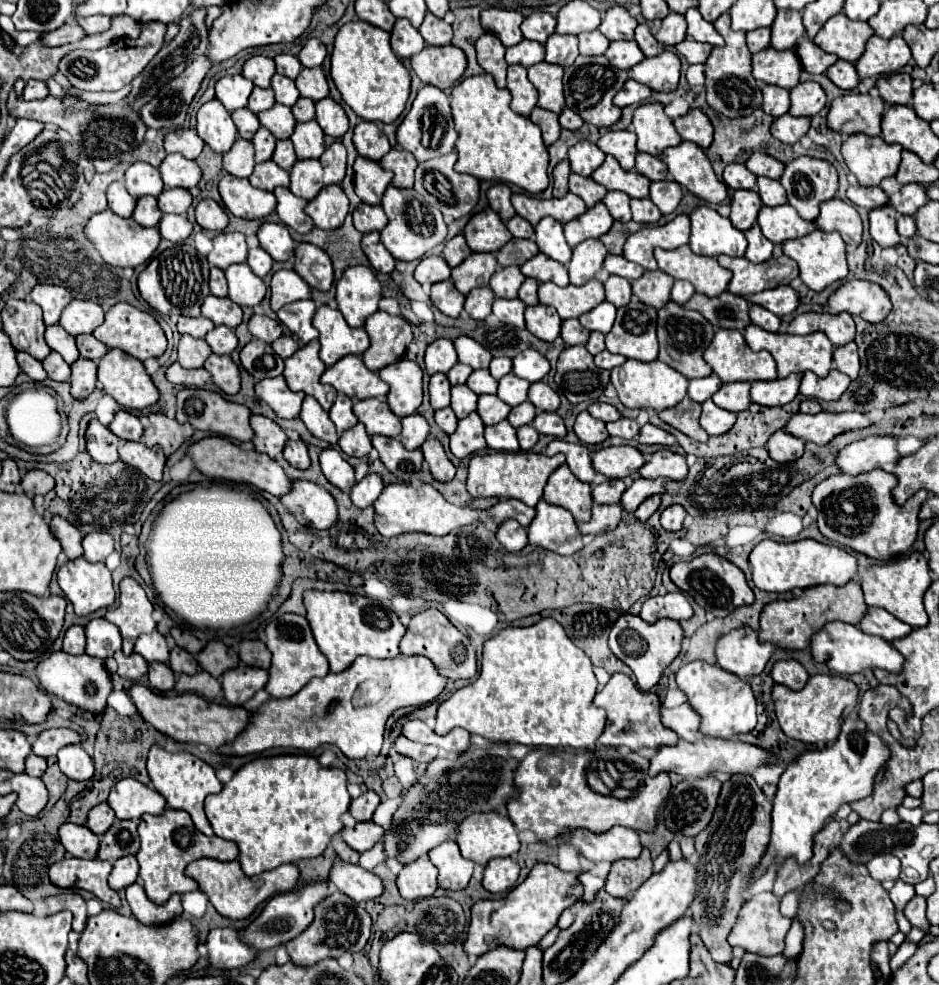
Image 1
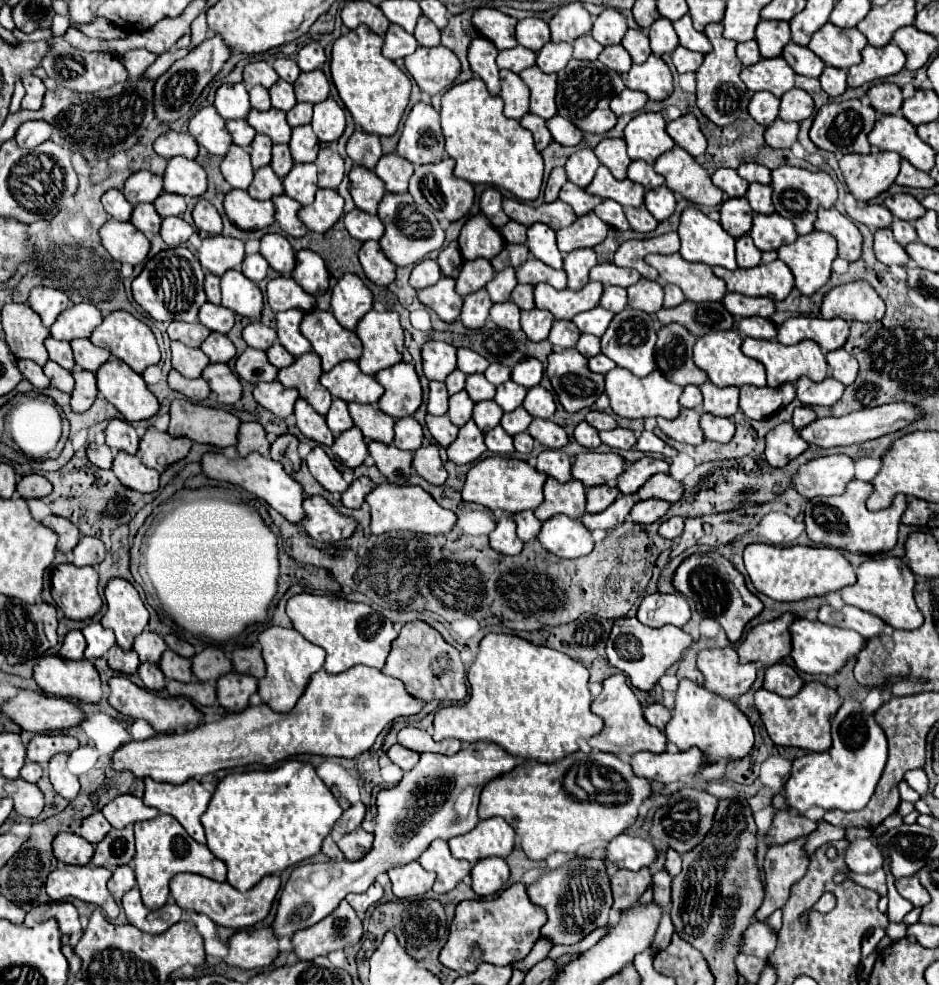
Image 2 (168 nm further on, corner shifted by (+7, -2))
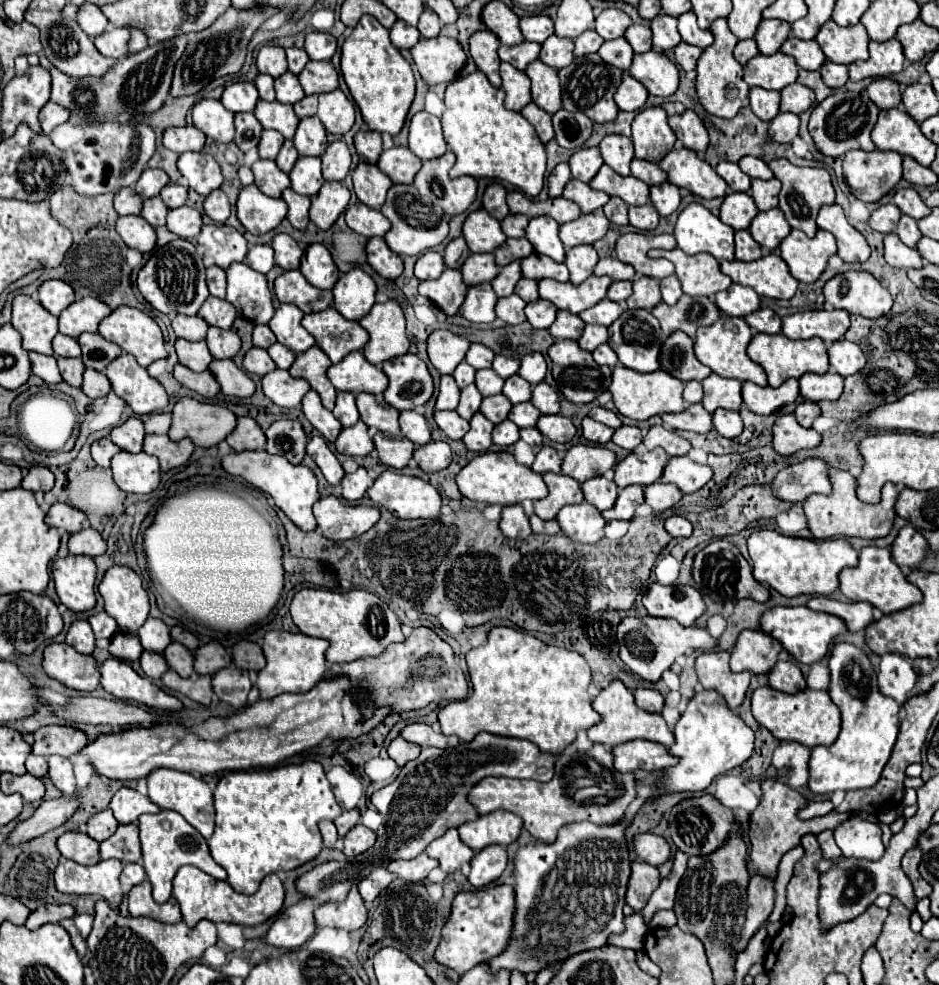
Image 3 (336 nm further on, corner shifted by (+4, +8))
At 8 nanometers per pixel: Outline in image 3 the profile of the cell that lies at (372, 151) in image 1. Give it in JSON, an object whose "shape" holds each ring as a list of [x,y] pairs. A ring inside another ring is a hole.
{"shape":[[[360,129],[354,135],[354,145],[356,145],[358,157],[366,163],[376,163],[380,153],[382,153],[382,137],[380,137],[378,131]]]}

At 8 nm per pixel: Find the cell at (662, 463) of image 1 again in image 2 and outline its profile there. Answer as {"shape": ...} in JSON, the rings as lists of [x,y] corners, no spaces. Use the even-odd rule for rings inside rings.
{"shape":[[[643,457],[635,463],[631,463],[621,475],[619,475],[619,481],[617,481],[617,489],[623,493],[623,495],[633,495],[637,493],[643,483],[647,483],[647,479],[655,473],[667,473],[669,471],[669,465],[663,461],[663,459],[653,459],[653,457]]]}

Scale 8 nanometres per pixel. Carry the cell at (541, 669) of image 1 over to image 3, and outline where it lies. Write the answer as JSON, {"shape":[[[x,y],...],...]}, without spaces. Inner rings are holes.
{"shape":[[[492,627],[486,643],[466,653],[466,663],[470,665],[468,671],[472,681],[472,695],[462,701],[450,701],[438,711],[438,721],[444,735],[456,735],[462,741],[468,741],[474,739],[478,731],[488,731],[502,737],[520,737],[538,745],[542,753],[560,755],[576,741],[580,729],[590,729],[594,723],[602,721],[602,715],[594,711],[592,699],[588,695],[588,685],[592,681],[590,667],[576,651],[546,645],[540,639],[512,627]]]}

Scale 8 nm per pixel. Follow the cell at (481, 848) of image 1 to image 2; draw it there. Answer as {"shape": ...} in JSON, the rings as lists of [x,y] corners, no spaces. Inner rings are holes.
{"shape":[[[501,817],[479,821],[479,825],[459,837],[449,839],[451,853],[457,859],[477,863],[485,857],[507,857],[513,851],[515,831]]]}

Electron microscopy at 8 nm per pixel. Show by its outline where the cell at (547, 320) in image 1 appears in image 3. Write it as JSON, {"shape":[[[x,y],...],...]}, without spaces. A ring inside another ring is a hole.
{"shape":[[[538,299],[526,305],[526,319],[534,329],[548,329],[556,319],[556,311],[558,309],[554,307],[554,303]]]}

